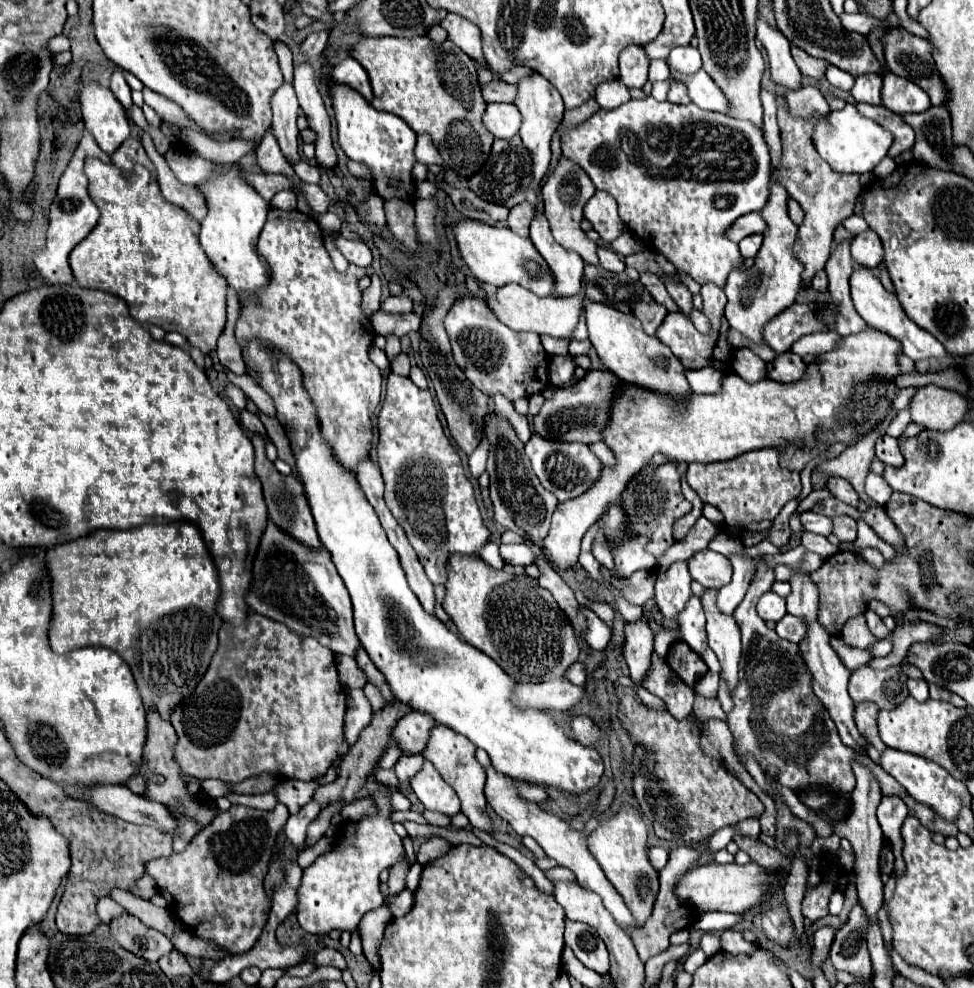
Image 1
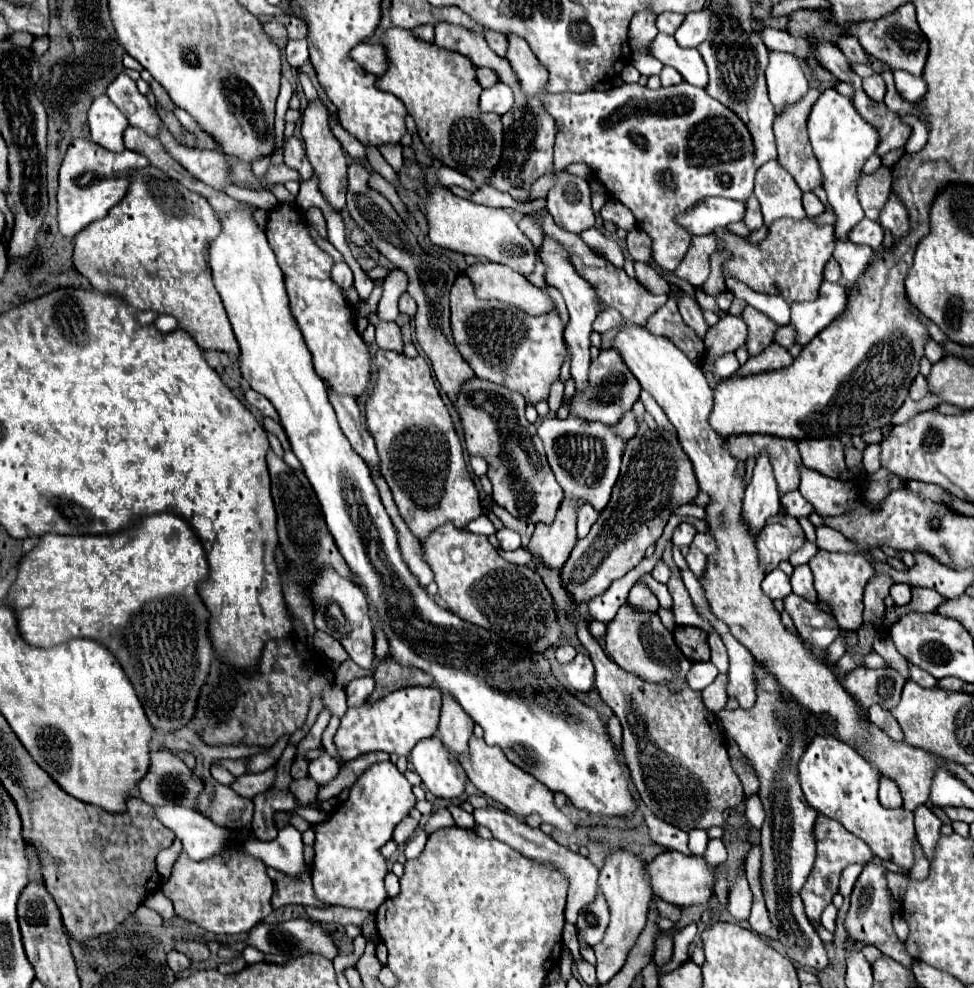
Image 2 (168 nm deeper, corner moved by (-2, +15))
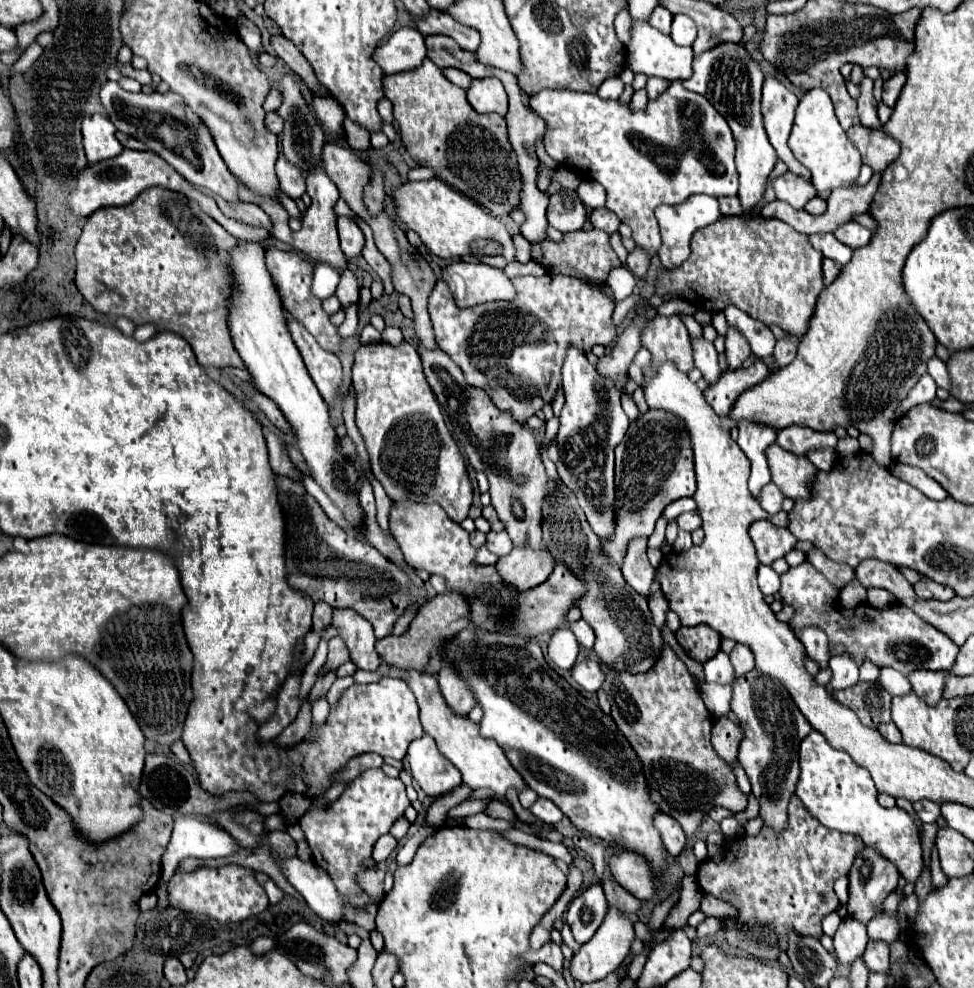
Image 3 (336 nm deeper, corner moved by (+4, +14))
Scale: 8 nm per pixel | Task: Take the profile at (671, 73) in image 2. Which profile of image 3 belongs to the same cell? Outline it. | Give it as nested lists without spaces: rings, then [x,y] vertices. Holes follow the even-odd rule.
[[[649,77],[649,81],[647,81],[647,95],[649,95],[649,101],[653,101],[653,99],[657,99],[665,89],[667,89],[667,81],[665,79],[659,79],[659,77]]]

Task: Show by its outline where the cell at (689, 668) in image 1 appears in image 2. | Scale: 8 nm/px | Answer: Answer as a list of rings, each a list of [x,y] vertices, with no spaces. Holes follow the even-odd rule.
[[[677,626],[673,630],[677,646],[683,650],[683,654],[691,662],[701,662],[709,660],[709,644],[707,644],[707,634],[701,628],[695,626]]]

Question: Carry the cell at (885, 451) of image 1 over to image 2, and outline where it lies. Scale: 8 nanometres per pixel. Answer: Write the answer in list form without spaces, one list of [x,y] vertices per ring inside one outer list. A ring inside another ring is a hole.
[[[889,424],[889,426],[883,426],[883,428],[879,428],[879,430],[865,432],[865,434],[863,434],[863,440],[865,440],[867,444],[879,444],[881,440],[885,440],[885,438],[889,436],[889,432],[891,432],[891,424]]]

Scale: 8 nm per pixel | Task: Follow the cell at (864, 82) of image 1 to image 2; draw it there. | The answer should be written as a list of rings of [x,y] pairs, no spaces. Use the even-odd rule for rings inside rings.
[[[873,74],[863,78],[863,90],[867,92],[867,96],[875,102],[881,102],[885,96],[885,82],[881,78],[881,74]]]

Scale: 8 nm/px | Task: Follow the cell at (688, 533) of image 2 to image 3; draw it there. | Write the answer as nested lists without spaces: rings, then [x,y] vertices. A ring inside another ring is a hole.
[[[691,511],[691,513],[683,513],[677,517],[677,523],[679,523],[679,529],[685,529],[685,531],[695,531],[701,527],[701,517],[697,511]]]

